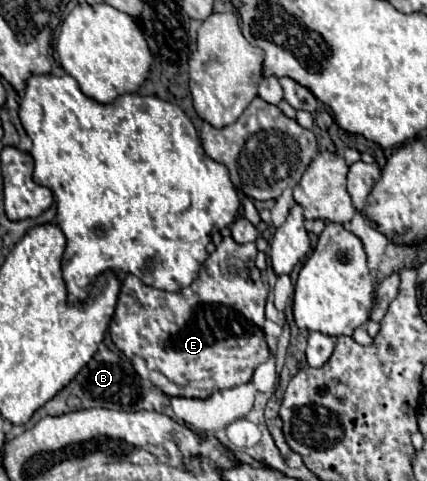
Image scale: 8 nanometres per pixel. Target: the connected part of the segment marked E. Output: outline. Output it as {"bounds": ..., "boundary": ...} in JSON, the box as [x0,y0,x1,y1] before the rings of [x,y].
{"bounds":[109,237,269,399],"boundary":[[[225,237],[203,263],[199,277],[175,293],[153,289],[135,275],[125,277],[109,333],[143,379],[151,379],[165,395],[193,399],[251,379],[257,365],[269,359],[263,335],[267,287],[249,279],[255,255],[255,243],[237,245]]]}

